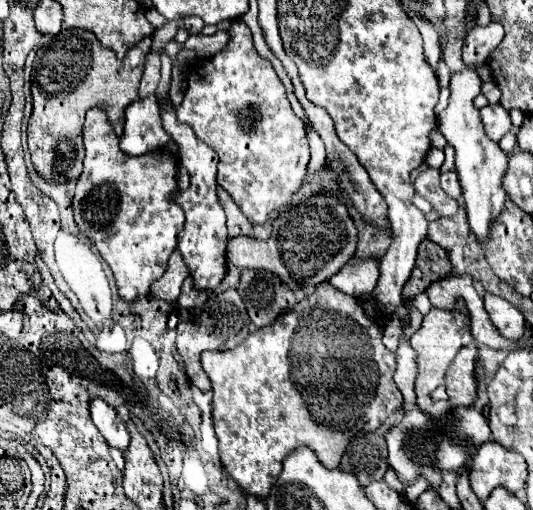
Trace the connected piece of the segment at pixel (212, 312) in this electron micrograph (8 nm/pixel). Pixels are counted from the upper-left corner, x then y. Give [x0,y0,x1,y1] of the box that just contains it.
[176,288,250,392]

